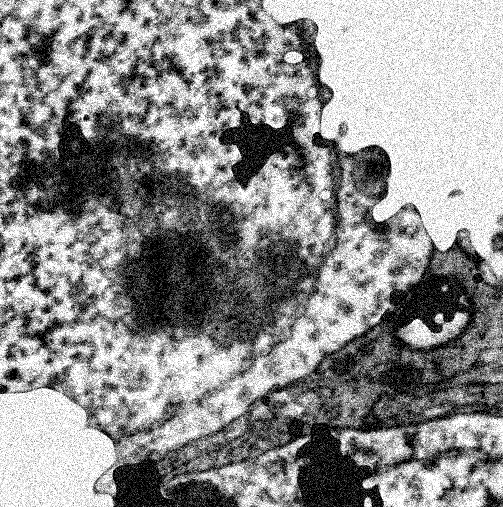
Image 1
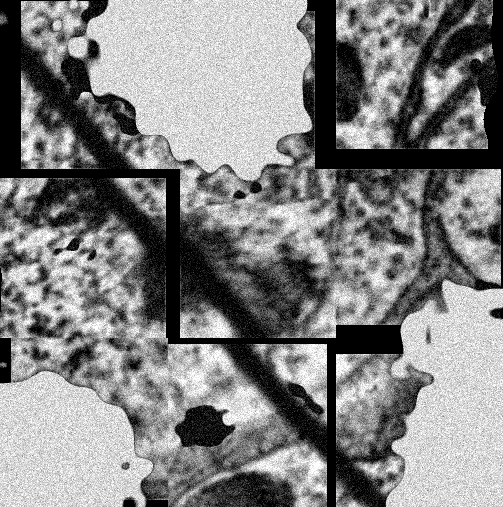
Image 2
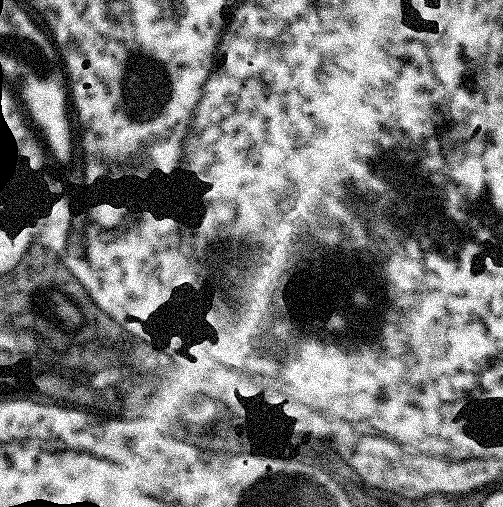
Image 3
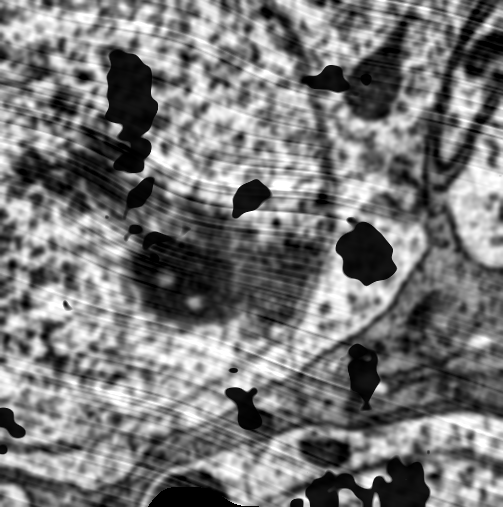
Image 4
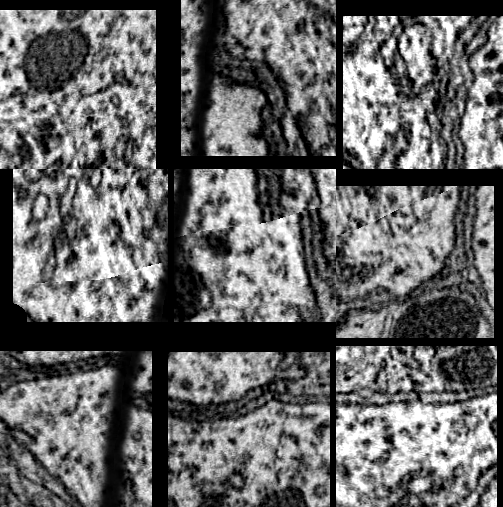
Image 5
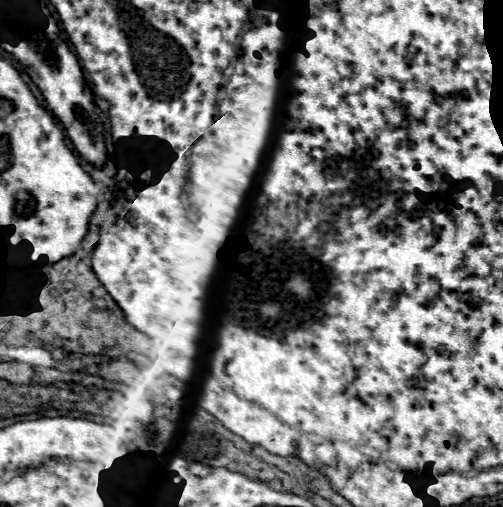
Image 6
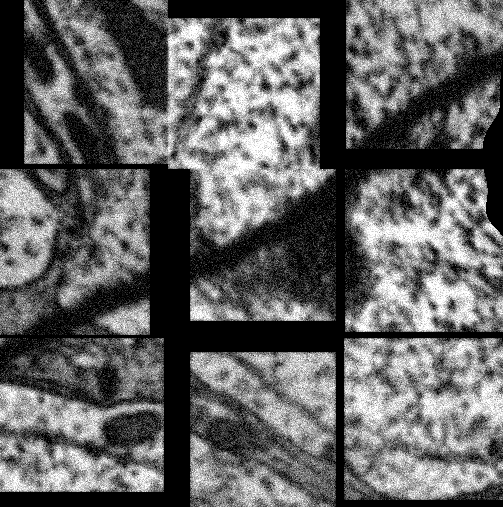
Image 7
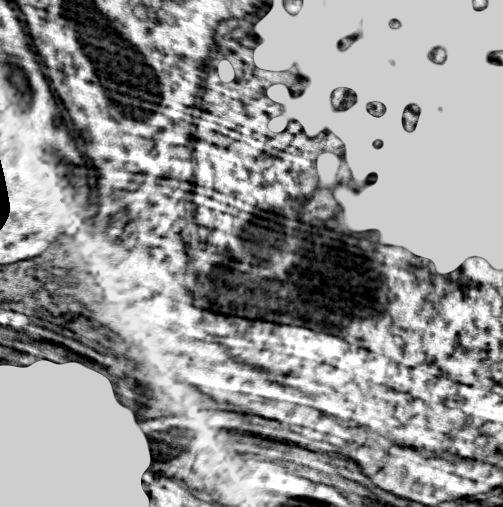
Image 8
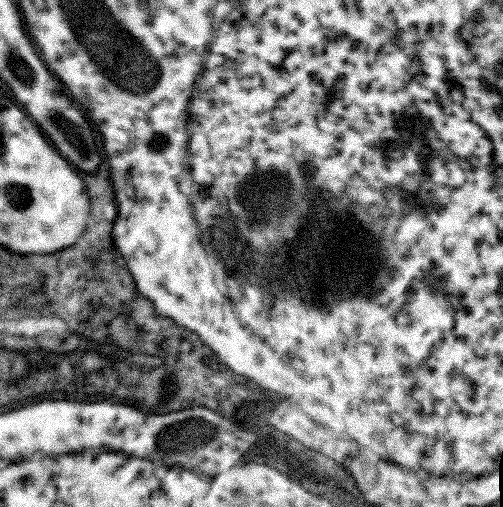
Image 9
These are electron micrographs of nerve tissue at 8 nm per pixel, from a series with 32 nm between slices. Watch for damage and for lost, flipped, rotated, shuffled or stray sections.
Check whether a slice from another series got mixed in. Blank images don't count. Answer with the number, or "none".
5

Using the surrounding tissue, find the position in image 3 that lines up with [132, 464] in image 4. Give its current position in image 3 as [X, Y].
[358, 465]

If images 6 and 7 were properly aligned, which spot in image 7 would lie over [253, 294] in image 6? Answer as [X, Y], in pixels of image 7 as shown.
[308, 261]

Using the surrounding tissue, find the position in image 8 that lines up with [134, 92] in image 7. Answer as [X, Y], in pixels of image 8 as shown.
[107, 107]

